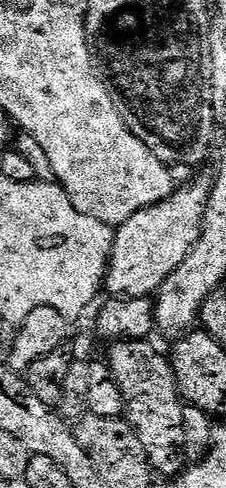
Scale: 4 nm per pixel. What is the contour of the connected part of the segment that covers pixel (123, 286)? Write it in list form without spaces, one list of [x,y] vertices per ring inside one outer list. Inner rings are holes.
[[[185,186],[174,189],[169,197],[153,206],[135,212],[126,222],[116,227],[113,252],[109,255],[107,290],[126,294],[129,300],[156,295],[161,286],[187,260],[199,240],[209,204],[210,187]]]

